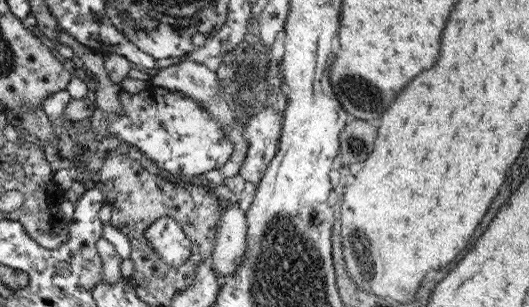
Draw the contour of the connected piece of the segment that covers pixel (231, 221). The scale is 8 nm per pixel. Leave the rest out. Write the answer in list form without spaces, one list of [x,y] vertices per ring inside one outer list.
[[[236,202],[225,206],[225,212],[220,214],[210,263],[221,286],[227,276],[235,273],[245,253],[247,235],[245,213],[246,211],[243,211]]]

